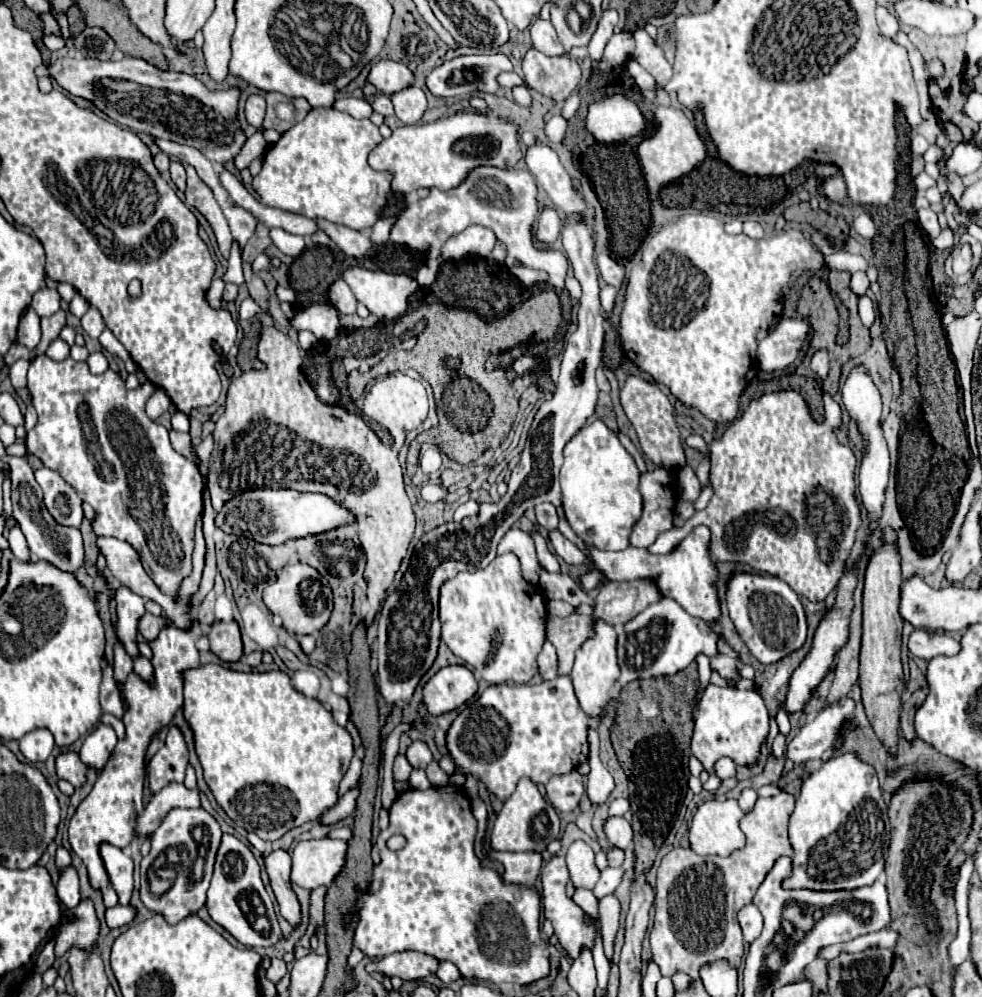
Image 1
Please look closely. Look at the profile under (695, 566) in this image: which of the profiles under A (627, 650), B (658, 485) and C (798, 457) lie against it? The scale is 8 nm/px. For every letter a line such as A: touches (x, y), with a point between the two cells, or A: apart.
A: touches (689, 612)
B: touches (638, 547)
C: touches (693, 528)

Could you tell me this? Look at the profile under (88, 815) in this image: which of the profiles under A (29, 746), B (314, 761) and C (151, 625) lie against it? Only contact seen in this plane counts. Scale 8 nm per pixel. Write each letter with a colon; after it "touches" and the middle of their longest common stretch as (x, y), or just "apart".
A: apart
B: touches (183, 682)
C: touches (160, 632)

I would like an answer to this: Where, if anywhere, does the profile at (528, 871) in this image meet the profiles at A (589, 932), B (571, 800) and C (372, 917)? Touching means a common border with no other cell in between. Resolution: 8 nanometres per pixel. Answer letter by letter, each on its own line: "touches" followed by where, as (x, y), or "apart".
A: touches (539, 872)
B: apart
C: touches (515, 882)

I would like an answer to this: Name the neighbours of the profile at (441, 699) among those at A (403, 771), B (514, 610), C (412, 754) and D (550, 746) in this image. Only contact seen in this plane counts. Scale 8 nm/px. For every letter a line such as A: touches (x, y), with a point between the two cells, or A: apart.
A: apart
B: touches (473, 671)
C: apart
D: touches (468, 701)

